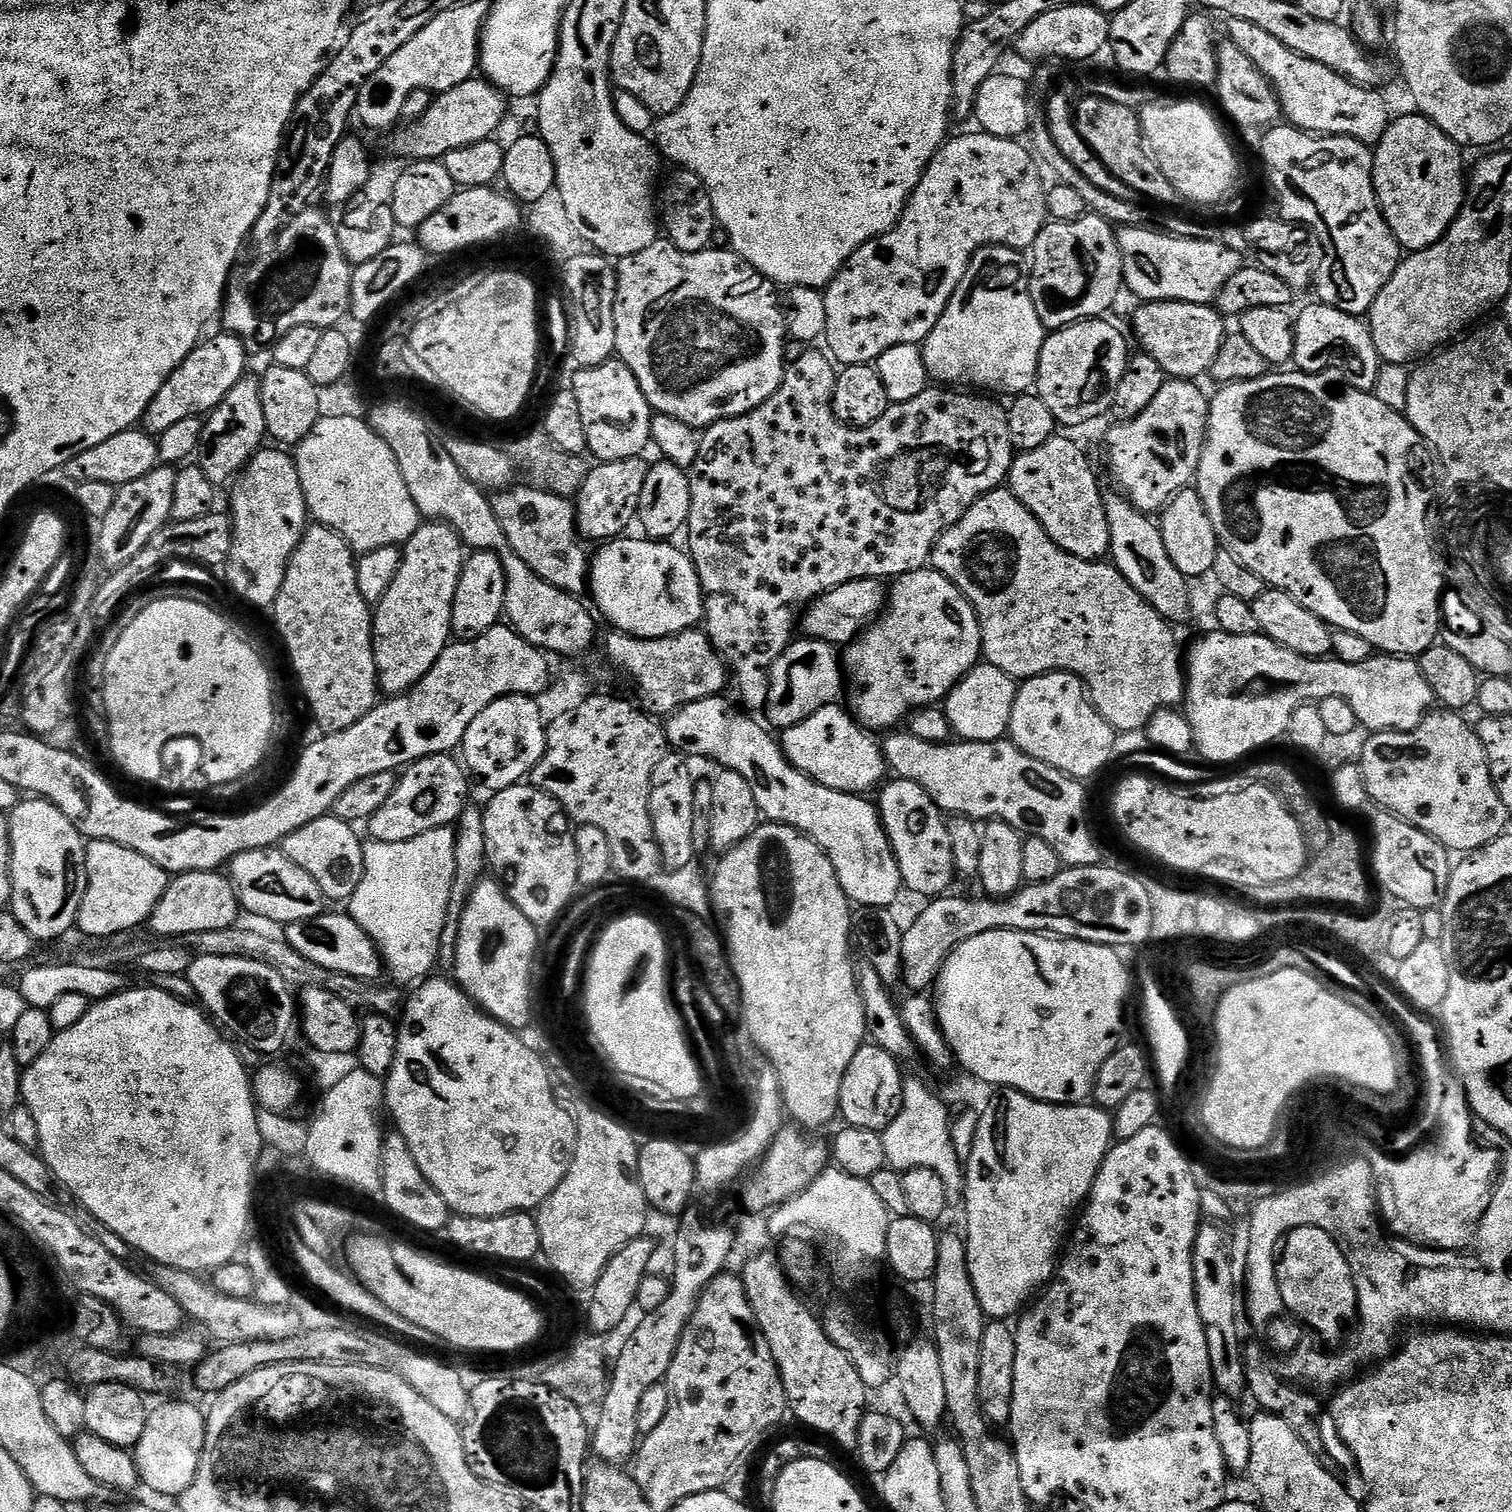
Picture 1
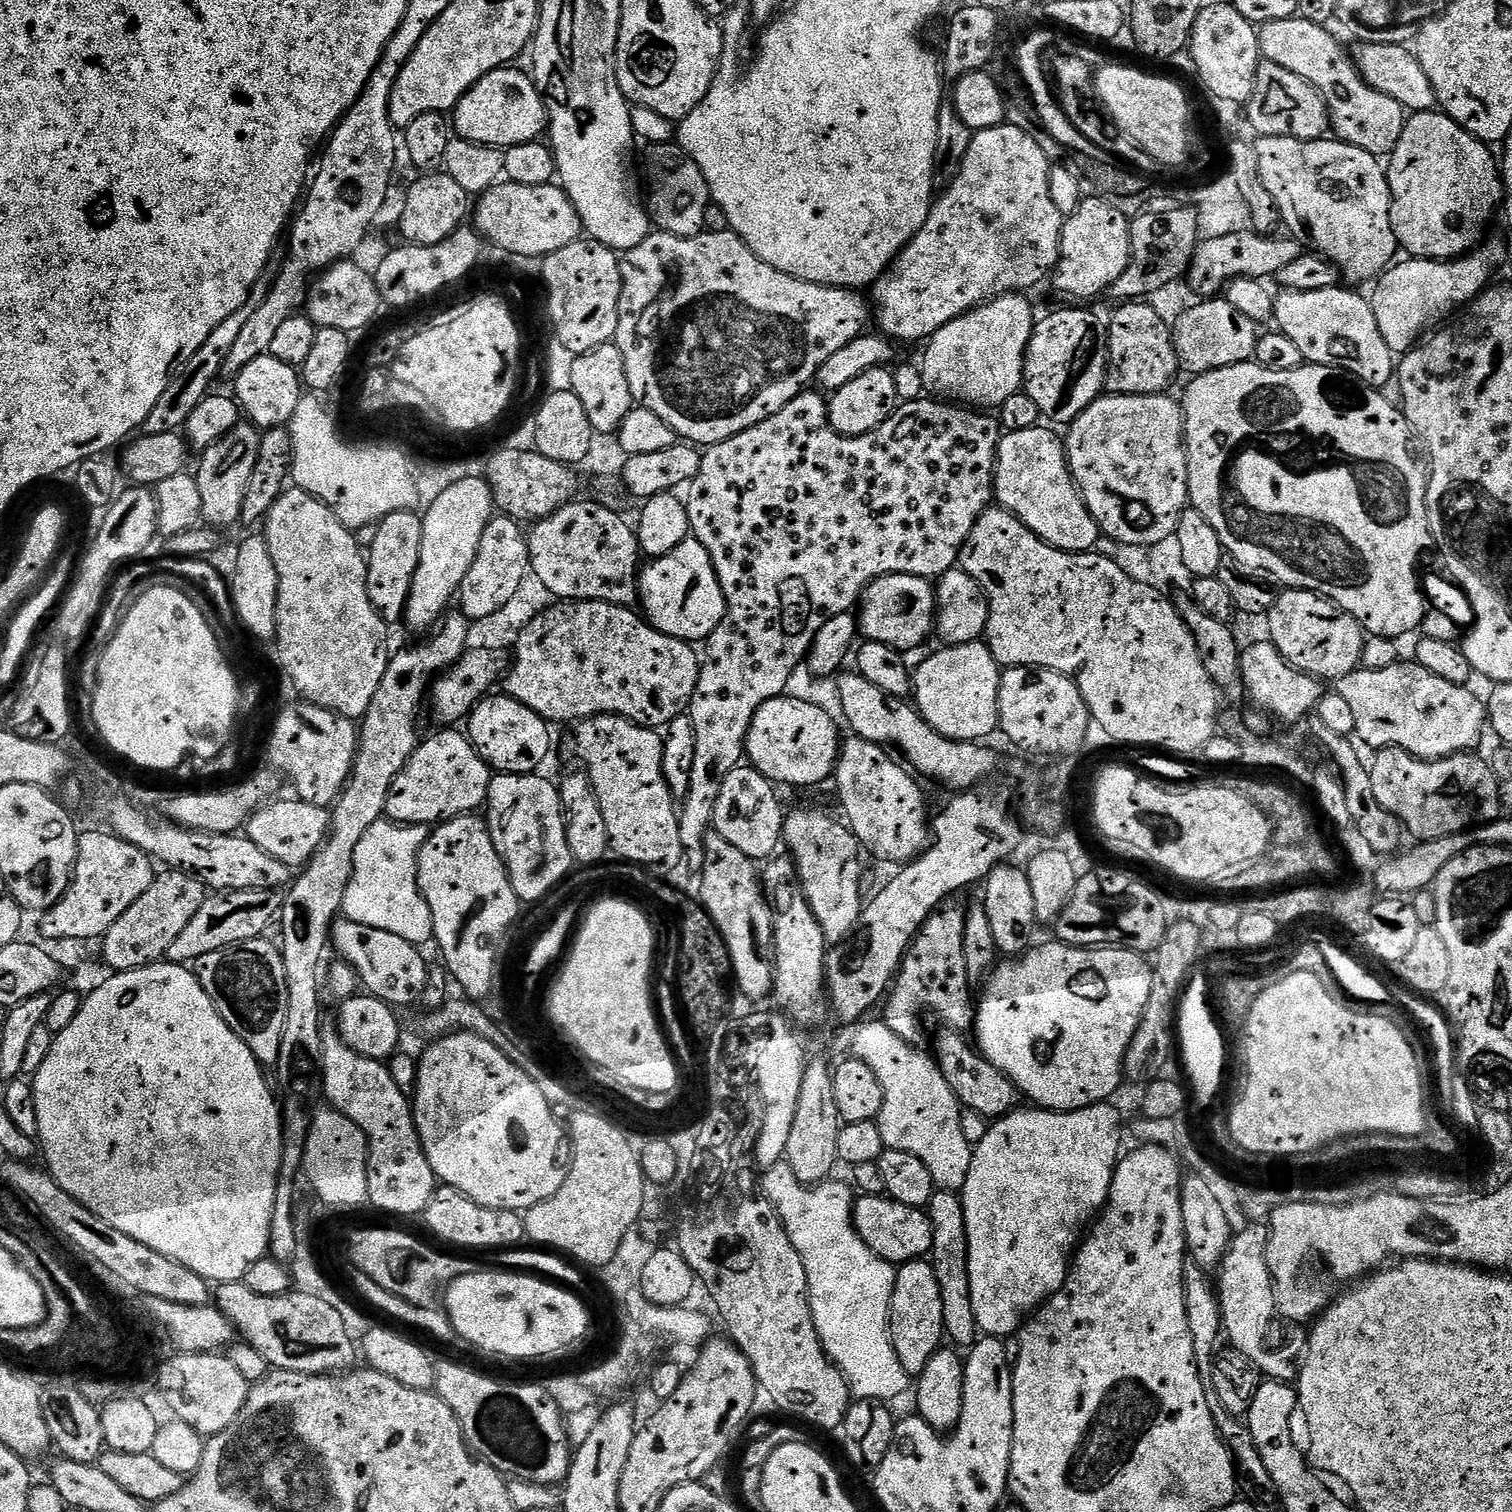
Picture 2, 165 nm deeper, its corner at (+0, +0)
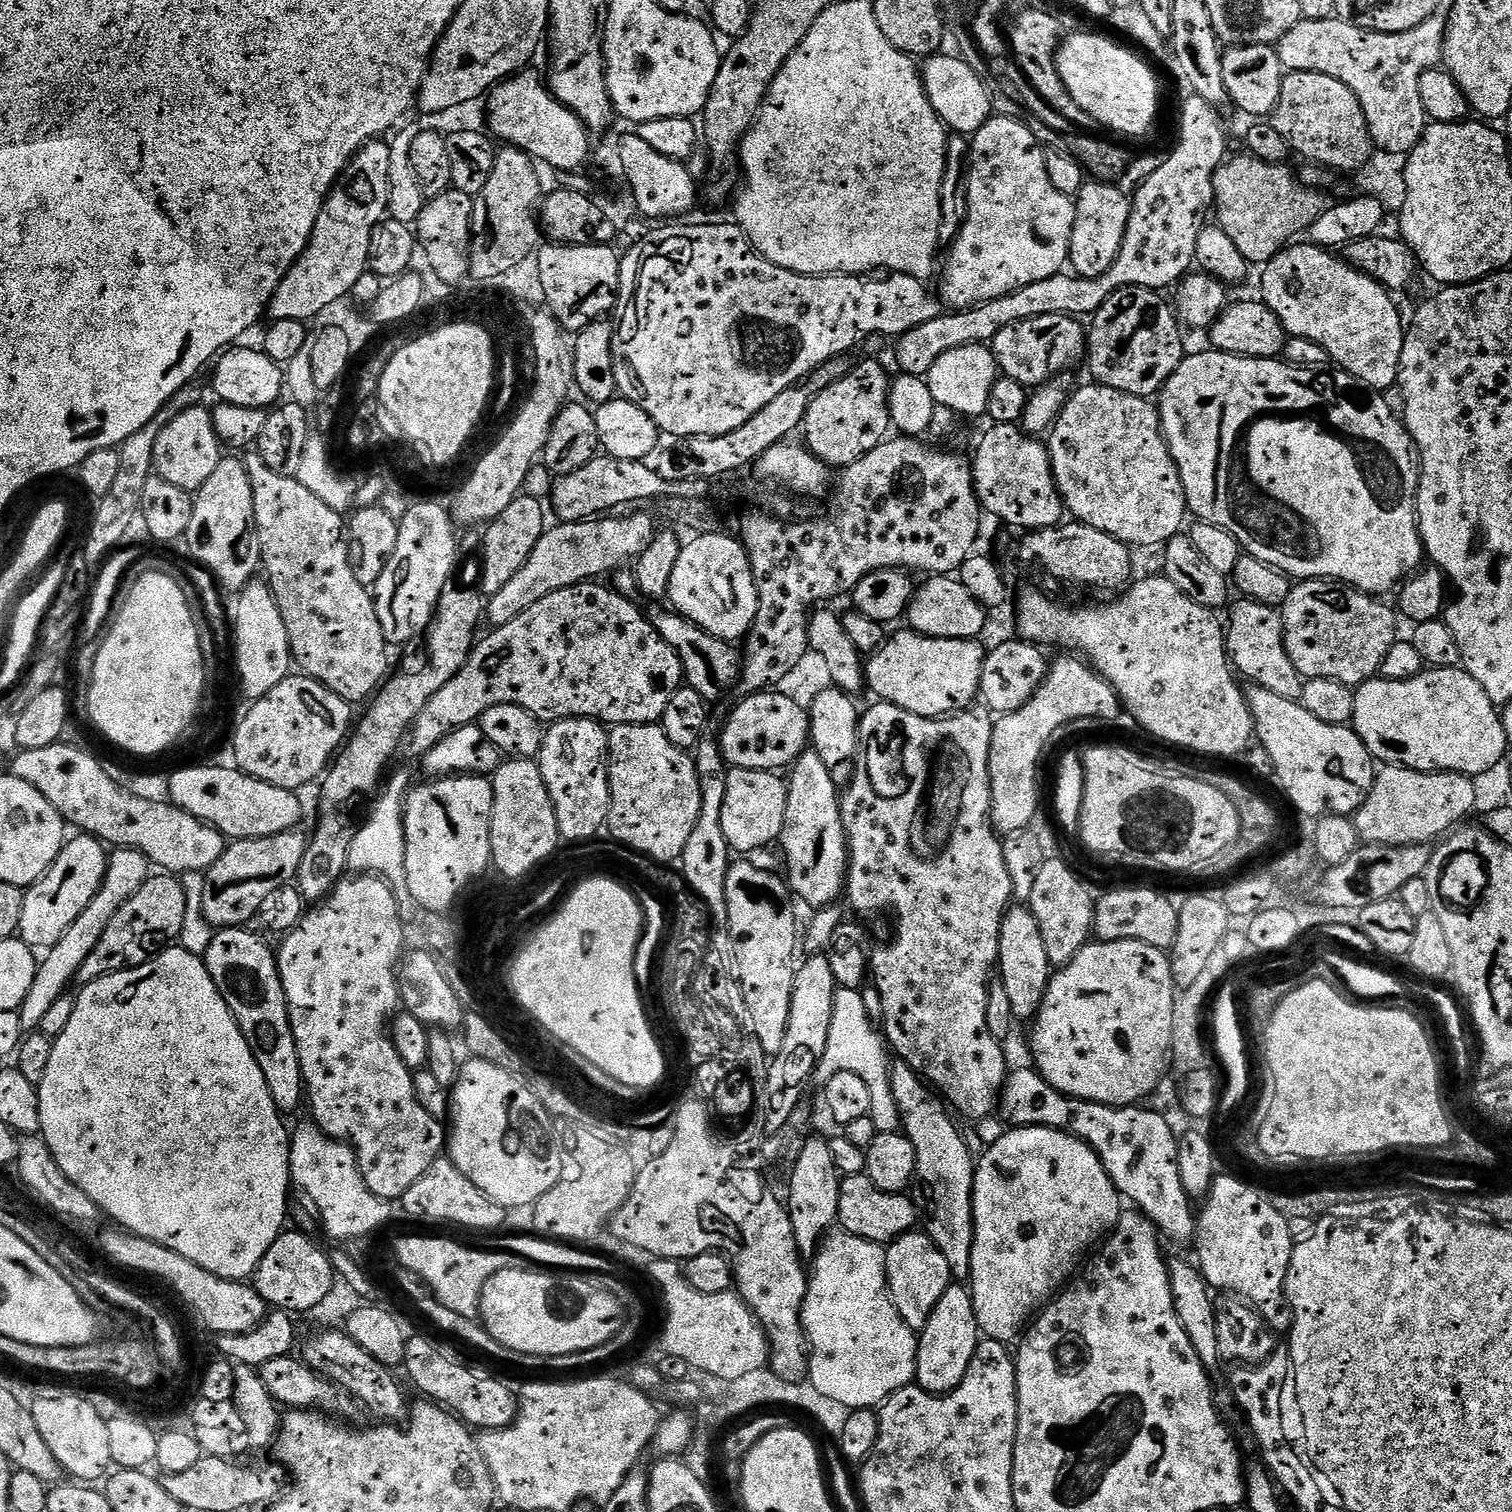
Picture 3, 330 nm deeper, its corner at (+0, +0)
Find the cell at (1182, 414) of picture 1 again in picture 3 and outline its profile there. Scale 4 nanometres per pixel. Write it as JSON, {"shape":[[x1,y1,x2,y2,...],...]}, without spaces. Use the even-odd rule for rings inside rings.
{"shape":[[1088,382,1085,388,1080,388,1076,393,1069,395,1057,417,1055,423,1050,429,1050,435,1047,437,1046,447,1048,450,1048,457,1052,459,1052,473,1056,479,1056,488,1060,491,1060,497,1064,500,1065,509,1069,513,1072,512,1077,521,1082,524,1088,524,1096,530,1105,531,1106,534,1112,535,1121,543,1131,546,1133,549,1144,546,1154,546,1159,544,1161,546,1173,540,1175,536,1181,535,1184,524,1184,516,1189,515,1188,503,1184,497,1184,487,1182,486,1182,478,1178,466,1174,462,1174,458,1168,449,1168,443,1164,440,1164,432,1160,428,1160,413,1157,405,1151,399,1143,396,1135,396,1134,394,1126,394,1119,392,1113,388,1107,388,1095,382]]}

